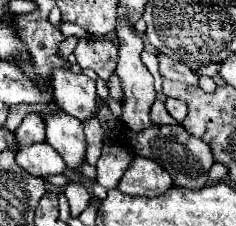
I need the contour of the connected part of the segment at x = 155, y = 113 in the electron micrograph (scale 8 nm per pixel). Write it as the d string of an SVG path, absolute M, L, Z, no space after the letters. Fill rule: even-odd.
M156 100L154 104L152 104L152 108L150 108L150 118L152 118L152 122L156 122L156 124L174 124L176 120L166 112L166 108L164 108L164 104L160 102L160 100Z

